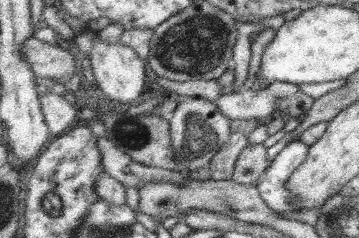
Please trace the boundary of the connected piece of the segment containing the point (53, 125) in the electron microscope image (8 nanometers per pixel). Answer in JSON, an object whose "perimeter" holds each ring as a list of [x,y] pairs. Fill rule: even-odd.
{"perimeter":[[[48,91],[40,98],[40,107],[52,135],[64,134],[76,121],[76,110],[72,106],[72,99],[55,95]]]}

